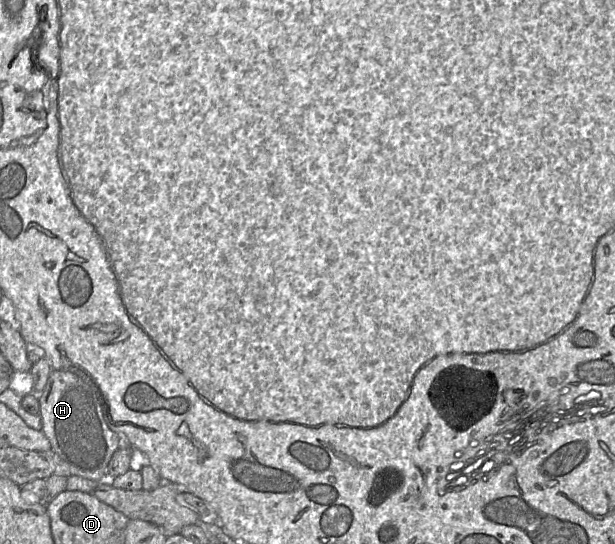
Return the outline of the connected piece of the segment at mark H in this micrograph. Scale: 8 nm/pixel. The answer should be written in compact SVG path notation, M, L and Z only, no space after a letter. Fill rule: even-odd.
M52 370L38 400L42 432L51 443L51 449L68 464L71 475L105 481L108 464L120 448L120 437L107 425L93 388L72 372Z

